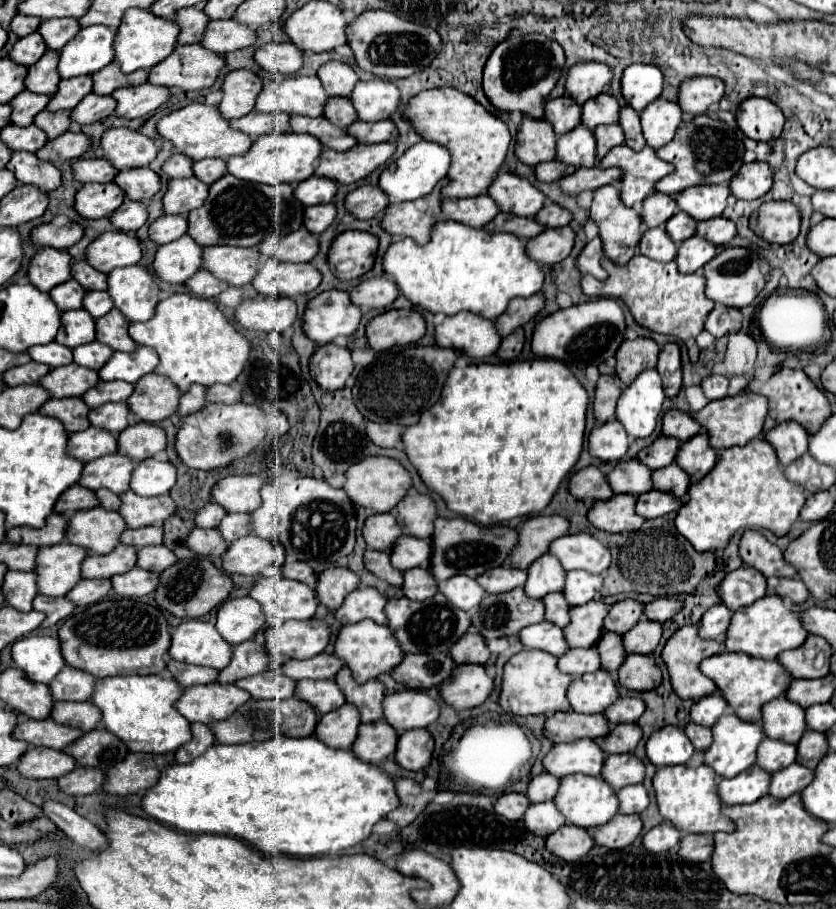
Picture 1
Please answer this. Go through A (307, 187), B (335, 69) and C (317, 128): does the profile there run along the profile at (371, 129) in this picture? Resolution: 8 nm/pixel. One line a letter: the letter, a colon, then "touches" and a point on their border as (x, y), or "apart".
A: apart
B: apart
C: touches (351, 136)

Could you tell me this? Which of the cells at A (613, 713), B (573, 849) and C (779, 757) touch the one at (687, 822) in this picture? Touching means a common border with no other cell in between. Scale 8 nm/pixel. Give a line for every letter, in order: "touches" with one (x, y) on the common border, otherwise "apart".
A: apart
B: apart
C: apart

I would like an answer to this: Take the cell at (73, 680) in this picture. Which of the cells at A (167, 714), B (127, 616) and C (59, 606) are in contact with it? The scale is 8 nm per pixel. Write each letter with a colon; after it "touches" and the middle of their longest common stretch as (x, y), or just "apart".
A: touches (92, 690)
B: touches (82, 670)
C: apart

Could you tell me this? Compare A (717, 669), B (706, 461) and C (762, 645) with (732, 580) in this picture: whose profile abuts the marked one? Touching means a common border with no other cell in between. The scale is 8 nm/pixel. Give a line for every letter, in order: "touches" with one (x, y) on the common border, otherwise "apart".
A: apart
B: apart
C: touches (750, 604)

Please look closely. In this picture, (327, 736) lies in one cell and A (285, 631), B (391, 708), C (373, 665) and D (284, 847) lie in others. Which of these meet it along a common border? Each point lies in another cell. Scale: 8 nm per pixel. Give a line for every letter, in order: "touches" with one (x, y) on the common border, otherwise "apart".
A: apart
B: apart
C: apart
D: touches (329, 745)

